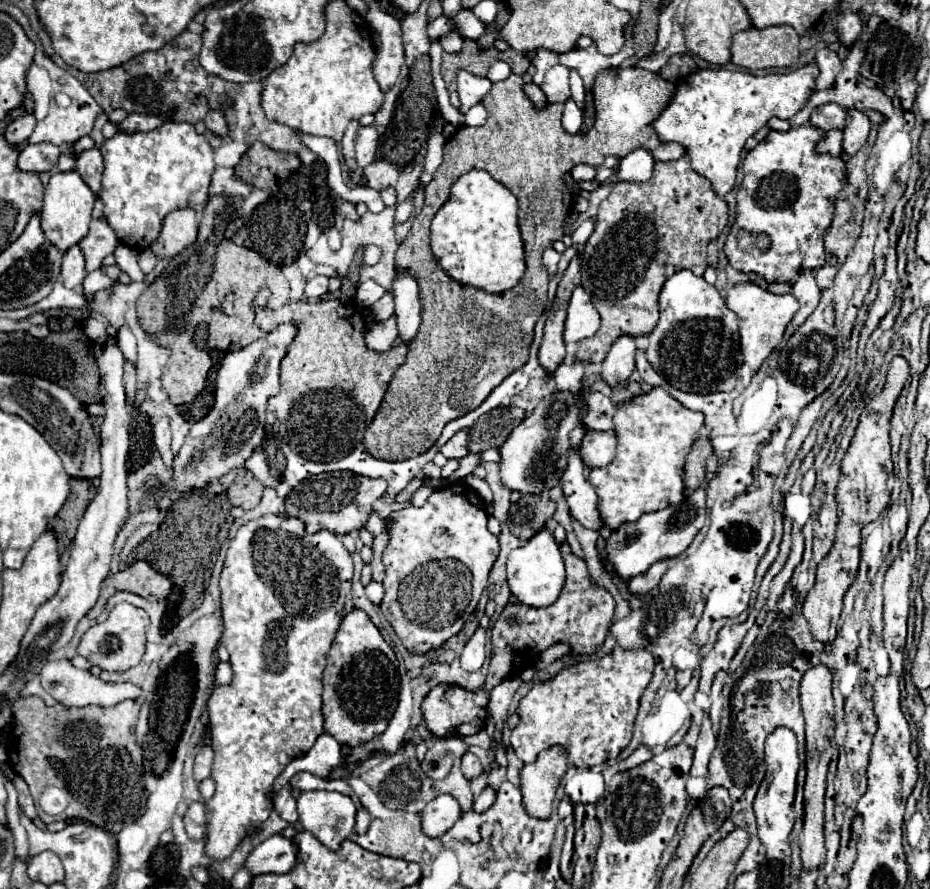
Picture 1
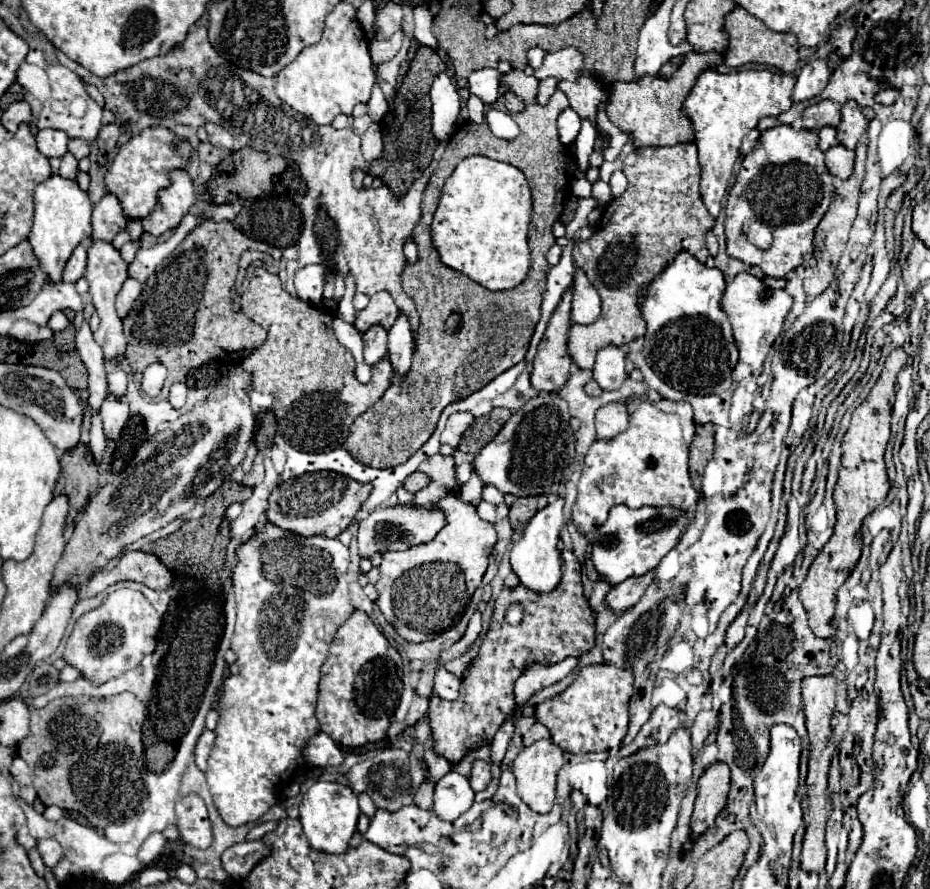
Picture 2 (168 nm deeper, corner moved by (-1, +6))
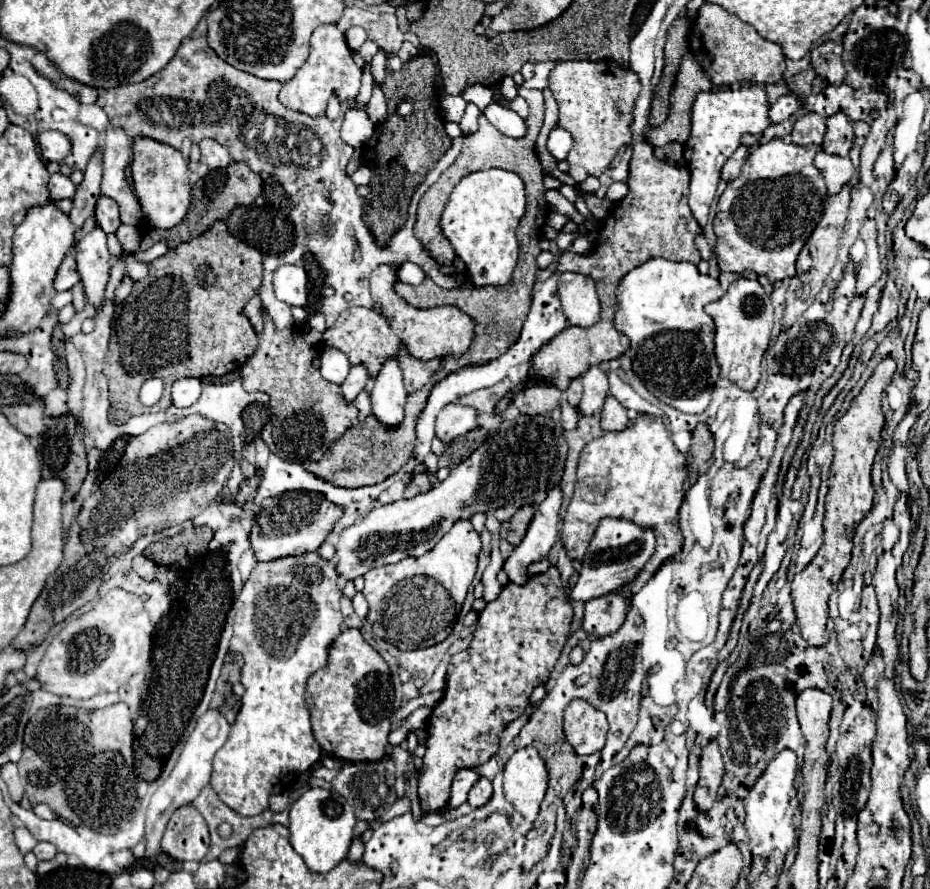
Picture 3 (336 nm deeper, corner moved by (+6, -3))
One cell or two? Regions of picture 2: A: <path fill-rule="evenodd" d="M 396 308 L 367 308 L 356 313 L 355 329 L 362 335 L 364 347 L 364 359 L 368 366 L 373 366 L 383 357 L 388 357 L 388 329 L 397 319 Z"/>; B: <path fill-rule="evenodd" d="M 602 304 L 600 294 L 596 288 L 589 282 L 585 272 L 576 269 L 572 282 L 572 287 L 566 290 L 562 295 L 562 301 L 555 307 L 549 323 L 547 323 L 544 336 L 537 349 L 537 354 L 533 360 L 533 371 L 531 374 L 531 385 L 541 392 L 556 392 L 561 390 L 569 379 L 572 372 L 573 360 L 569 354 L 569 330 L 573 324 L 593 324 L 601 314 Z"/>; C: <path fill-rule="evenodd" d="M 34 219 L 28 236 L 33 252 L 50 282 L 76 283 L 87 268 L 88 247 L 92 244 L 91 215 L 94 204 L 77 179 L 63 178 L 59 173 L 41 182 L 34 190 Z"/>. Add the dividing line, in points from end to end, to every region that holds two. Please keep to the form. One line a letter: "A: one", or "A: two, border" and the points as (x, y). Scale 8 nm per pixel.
A: two, border (387, 329), (380, 324), (373, 324), (362, 335)
B: two, border (571, 287), (572, 296), (569, 315), (572, 322)
C: two, border (89, 238), (84, 239), (70, 253), (61, 274), (62, 280)

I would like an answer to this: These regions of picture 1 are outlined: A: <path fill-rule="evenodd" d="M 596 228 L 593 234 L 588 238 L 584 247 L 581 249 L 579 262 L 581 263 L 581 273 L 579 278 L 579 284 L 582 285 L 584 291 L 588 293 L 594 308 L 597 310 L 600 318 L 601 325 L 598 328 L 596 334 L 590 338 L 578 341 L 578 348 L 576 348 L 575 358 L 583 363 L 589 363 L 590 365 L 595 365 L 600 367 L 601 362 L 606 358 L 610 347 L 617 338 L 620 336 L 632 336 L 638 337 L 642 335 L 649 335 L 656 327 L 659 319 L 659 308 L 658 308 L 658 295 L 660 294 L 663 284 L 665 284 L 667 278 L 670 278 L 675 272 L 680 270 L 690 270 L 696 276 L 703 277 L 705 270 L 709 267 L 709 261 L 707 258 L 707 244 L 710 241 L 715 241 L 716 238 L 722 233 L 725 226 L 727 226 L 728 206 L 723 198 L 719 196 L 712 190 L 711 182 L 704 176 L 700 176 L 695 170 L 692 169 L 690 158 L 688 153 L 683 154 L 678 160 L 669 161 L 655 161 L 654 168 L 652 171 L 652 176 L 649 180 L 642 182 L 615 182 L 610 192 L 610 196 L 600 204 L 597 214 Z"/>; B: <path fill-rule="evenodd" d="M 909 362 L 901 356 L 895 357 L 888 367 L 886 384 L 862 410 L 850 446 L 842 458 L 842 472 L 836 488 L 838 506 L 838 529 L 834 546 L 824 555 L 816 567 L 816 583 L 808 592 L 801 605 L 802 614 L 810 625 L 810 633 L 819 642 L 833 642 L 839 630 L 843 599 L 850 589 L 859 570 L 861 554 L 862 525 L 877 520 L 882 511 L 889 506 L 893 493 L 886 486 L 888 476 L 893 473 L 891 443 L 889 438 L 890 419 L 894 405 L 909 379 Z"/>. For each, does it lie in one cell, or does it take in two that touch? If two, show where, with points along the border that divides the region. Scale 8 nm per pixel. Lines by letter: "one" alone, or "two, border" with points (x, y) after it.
A: one
B: one

